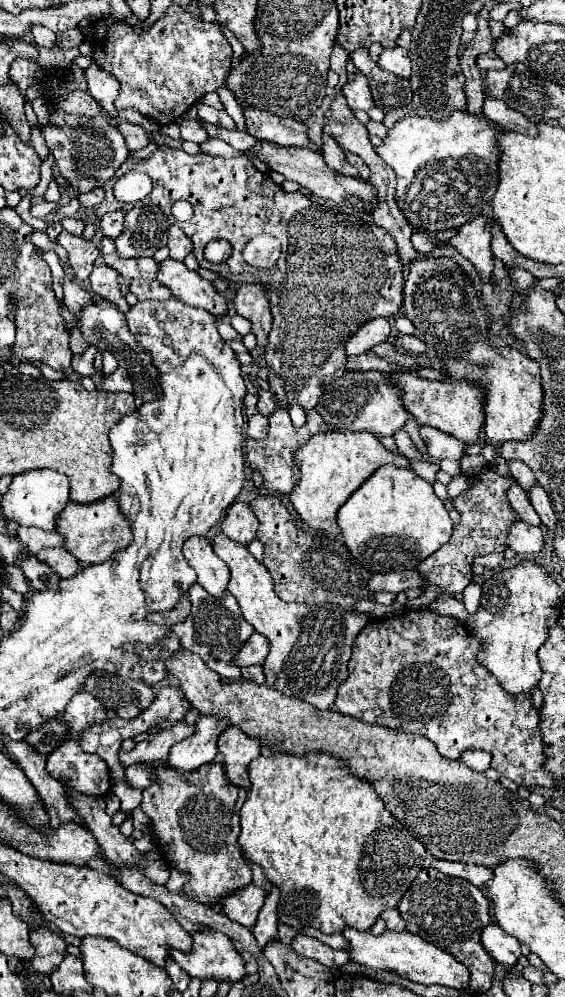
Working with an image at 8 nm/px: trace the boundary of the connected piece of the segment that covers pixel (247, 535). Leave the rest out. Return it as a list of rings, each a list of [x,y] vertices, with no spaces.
[[[235,501],[227,513],[225,513],[225,519],[223,519],[223,525],[221,525],[221,531],[237,541],[237,543],[251,543],[255,539],[255,533],[257,533],[257,527],[259,527],[259,521],[251,509],[251,505],[247,501]]]

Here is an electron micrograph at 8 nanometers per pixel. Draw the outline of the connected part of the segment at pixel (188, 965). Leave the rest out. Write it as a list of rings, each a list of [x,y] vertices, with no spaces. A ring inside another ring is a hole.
[[[203,927],[201,931],[191,933],[191,939],[193,949],[189,953],[173,949],[173,959],[183,967],[183,971],[199,979],[209,977],[217,981],[243,979],[245,975],[243,959],[227,935]]]

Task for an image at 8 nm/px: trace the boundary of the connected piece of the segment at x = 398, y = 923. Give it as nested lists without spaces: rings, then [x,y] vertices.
[[[385,909],[385,913],[381,913],[381,919],[385,919],[387,929],[393,929],[393,931],[405,929],[405,921],[401,919],[401,913],[397,913],[397,909]]]

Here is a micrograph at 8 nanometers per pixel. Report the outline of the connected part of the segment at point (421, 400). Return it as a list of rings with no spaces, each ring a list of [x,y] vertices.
[[[393,373],[391,383],[401,387],[403,405],[413,417],[417,417],[419,425],[435,427],[443,433],[457,437],[467,445],[477,443],[479,431],[483,427],[483,393],[481,389],[477,389],[477,385],[471,385],[467,381],[449,381],[449,383],[427,381],[427,379],[413,377],[409,373],[403,375]]]

